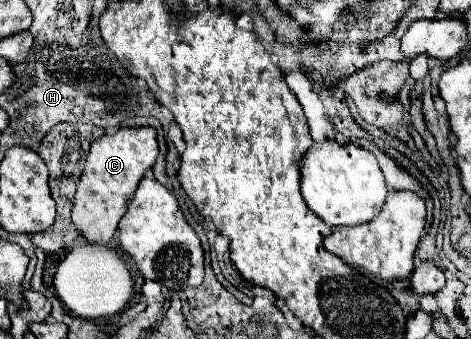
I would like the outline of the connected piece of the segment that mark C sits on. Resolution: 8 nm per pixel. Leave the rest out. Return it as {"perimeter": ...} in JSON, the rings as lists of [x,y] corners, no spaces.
{"perimeter":[[[122,127],[116,133],[102,135],[92,143],[72,207],[72,223],[88,243],[108,245],[114,239],[118,221],[124,217],[138,181],[154,165],[156,157],[158,141],[154,127]]]}

